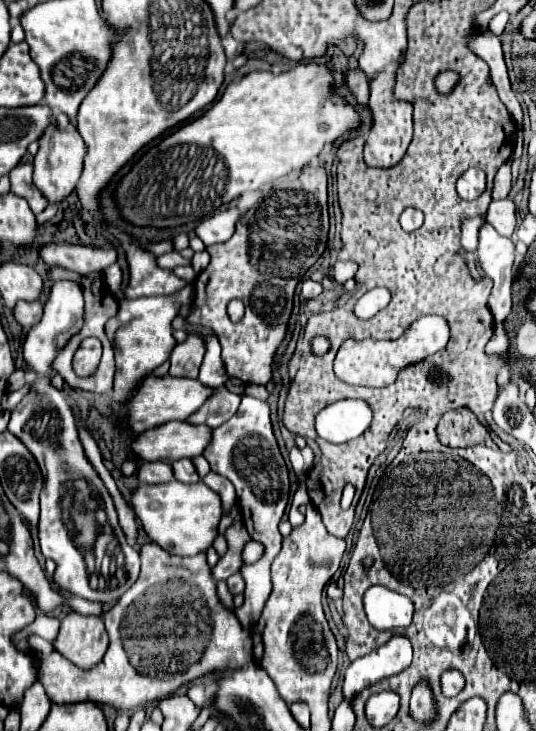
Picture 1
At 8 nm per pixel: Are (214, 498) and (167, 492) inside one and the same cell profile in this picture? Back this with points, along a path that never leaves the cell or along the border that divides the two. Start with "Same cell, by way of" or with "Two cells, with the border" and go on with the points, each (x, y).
Same cell, by way of (191, 498)

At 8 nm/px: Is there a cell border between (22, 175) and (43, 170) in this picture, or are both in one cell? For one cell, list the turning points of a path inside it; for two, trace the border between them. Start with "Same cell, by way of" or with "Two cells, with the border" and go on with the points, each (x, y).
Two cells, with the border (33, 164), (33, 182), (35, 188), (38, 188), (39, 192), (42, 193), (44, 197), (46, 197), (47, 204)

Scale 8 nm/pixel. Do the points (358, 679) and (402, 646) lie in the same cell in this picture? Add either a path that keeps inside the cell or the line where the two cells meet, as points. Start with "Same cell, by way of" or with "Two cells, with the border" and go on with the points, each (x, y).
Same cell, by way of (393, 648)

